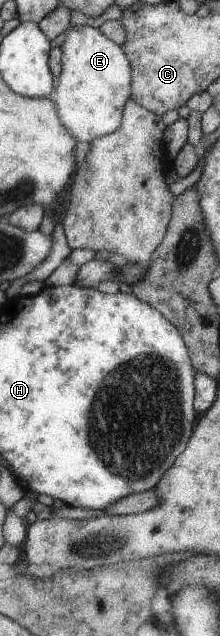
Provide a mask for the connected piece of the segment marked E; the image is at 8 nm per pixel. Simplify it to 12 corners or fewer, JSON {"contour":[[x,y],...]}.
{"contour":[[72,27],[53,91],[77,142],[123,125],[131,62]]}

